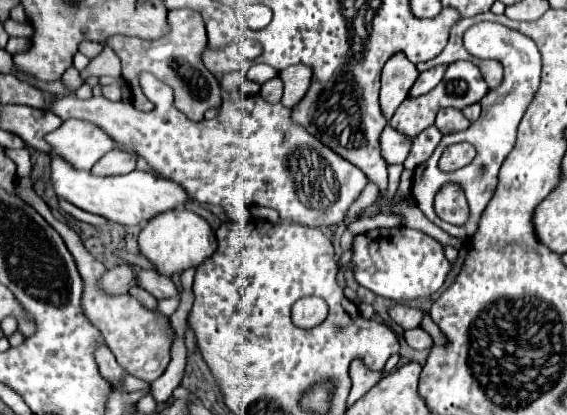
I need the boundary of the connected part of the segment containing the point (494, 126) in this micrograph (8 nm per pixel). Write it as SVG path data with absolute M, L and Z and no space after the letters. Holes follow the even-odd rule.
M477 23L473 27L467 29L465 37L463 37L463 43L465 43L465 49L473 55L473 57L479 57L479 59L495 59L503 65L503 83L501 87L489 91L483 99L481 99L481 105L483 105L483 113L479 117L479 121L471 123L471 127L467 131L459 131L459 133L451 133L451 135L445 135L441 139L441 143L437 145L437 149L433 151L433 155L421 163L415 171L413 171L413 183L411 183L411 193L413 193L413 199L417 203L417 207L425 213L425 217L429 221L433 221L435 225L439 225L443 231L447 231L451 237L471 237L477 227L479 227L479 219L485 211L485 207L489 205L489 201L493 199L495 195L495 187L497 187L497 173L499 173L499 167L503 163L503 159L509 155L509 151L513 149L515 145L515 133L517 133L517 125L529 105L529 101L533 99L533 93L537 91L537 85L539 85L539 75L541 75L541 55L539 55L539 49L535 45L533 39L529 39L527 35L523 33L517 33L515 29L509 29L501 23ZM461 141L467 141L471 143L475 149L477 149L477 155L475 159L465 165L463 169L457 169L453 173L443 173L439 167L437 167L437 161L441 157L441 153L453 145L453 143L461 143ZM447 183L455 183L463 189L465 197L467 197L467 203L469 203L469 209L471 209L471 217L469 221L463 225L463 227L457 227L457 225L451 225L451 223L445 223L437 217L435 209L433 209L433 201L435 201L435 195L439 193L439 189Z

